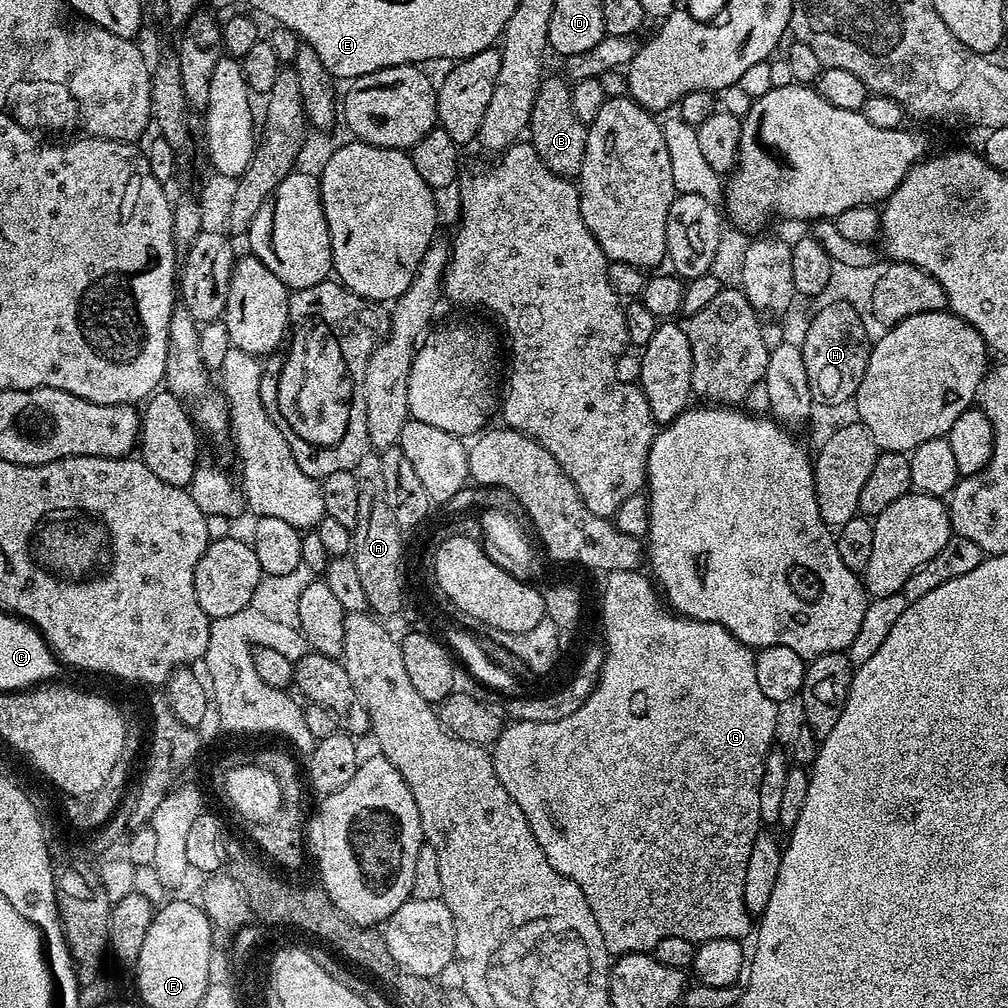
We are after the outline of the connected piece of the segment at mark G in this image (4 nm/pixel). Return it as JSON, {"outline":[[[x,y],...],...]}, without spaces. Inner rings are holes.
{"outline":[[[620,578],[612,592],[604,596],[608,607],[608,621],[604,624],[606,657],[596,688],[568,718],[556,722],[515,721],[501,732],[491,745],[490,755],[498,782],[506,786],[506,794],[522,806],[542,854],[546,854],[550,866],[558,874],[566,874],[570,882],[578,882],[578,890],[586,894],[590,910],[598,921],[598,930],[606,942],[609,953],[625,956],[631,952],[651,953],[662,938],[686,938],[694,945],[705,944],[714,938],[734,938],[743,941],[744,935],[754,928],[753,913],[744,910],[744,887],[746,886],[746,862],[750,862],[750,846],[762,830],[758,810],[758,786],[762,782],[764,763],[774,747],[776,736],[776,712],[778,706],[758,687],[754,675],[756,658],[753,649],[747,648],[728,628],[720,624],[681,618],[671,611],[656,609],[656,596],[652,592],[635,592],[631,579]]]}

